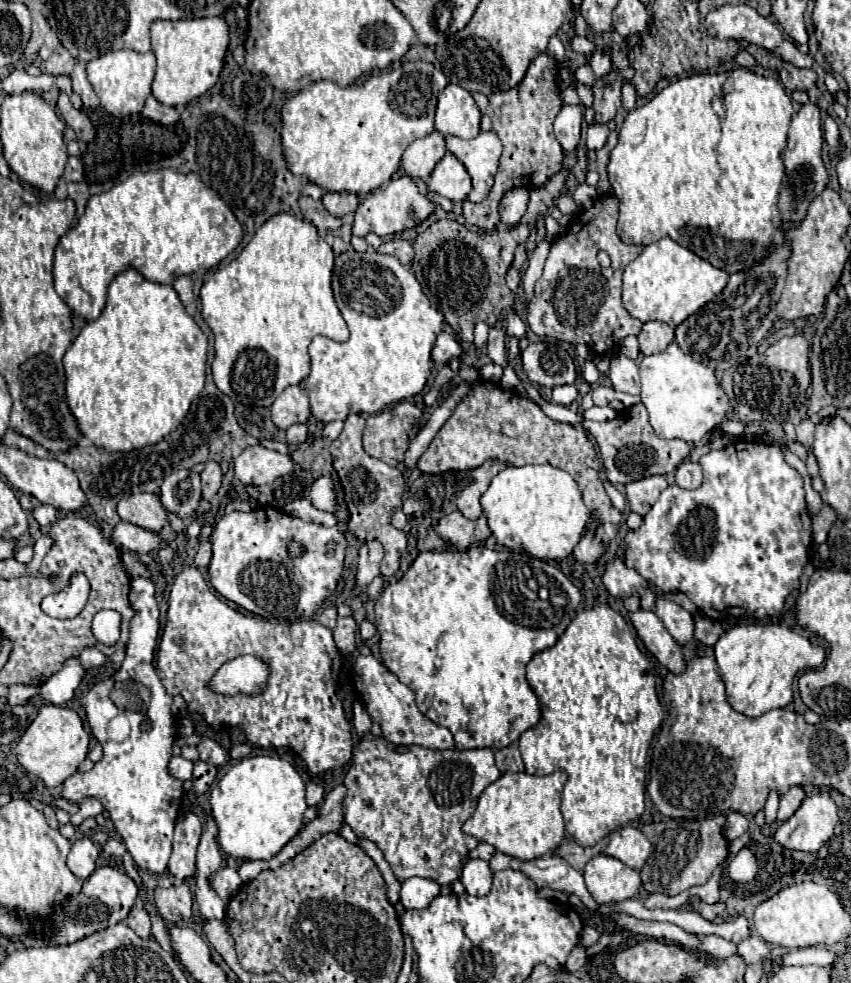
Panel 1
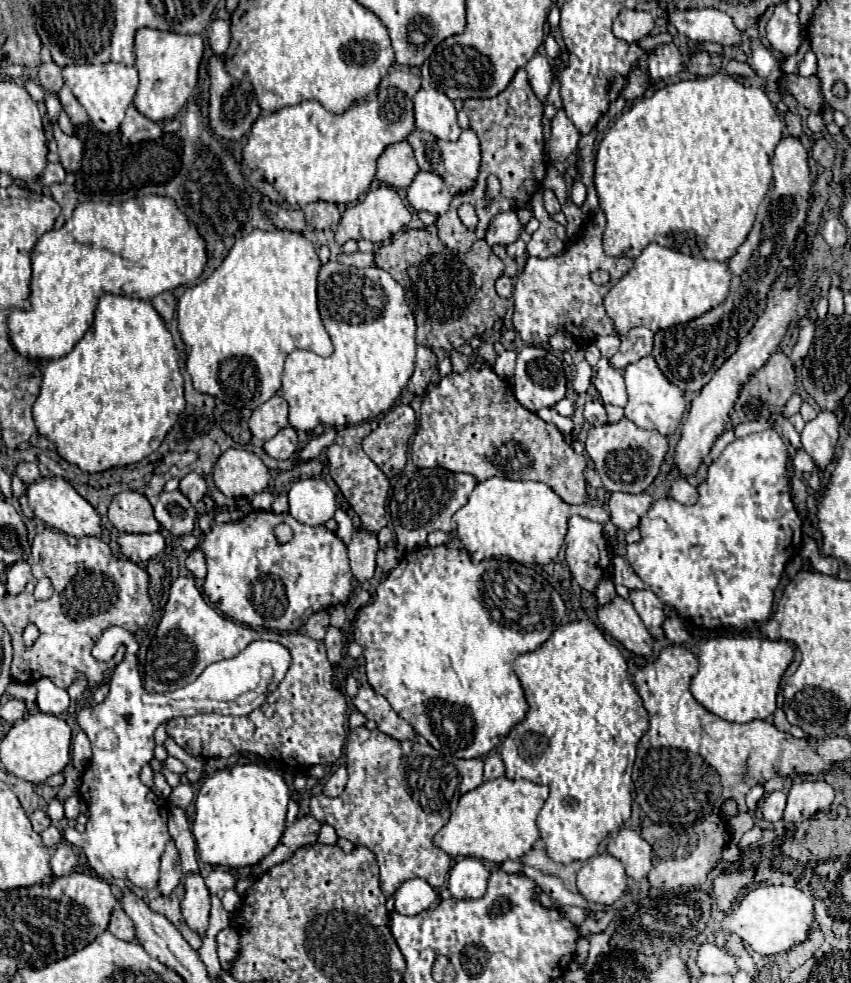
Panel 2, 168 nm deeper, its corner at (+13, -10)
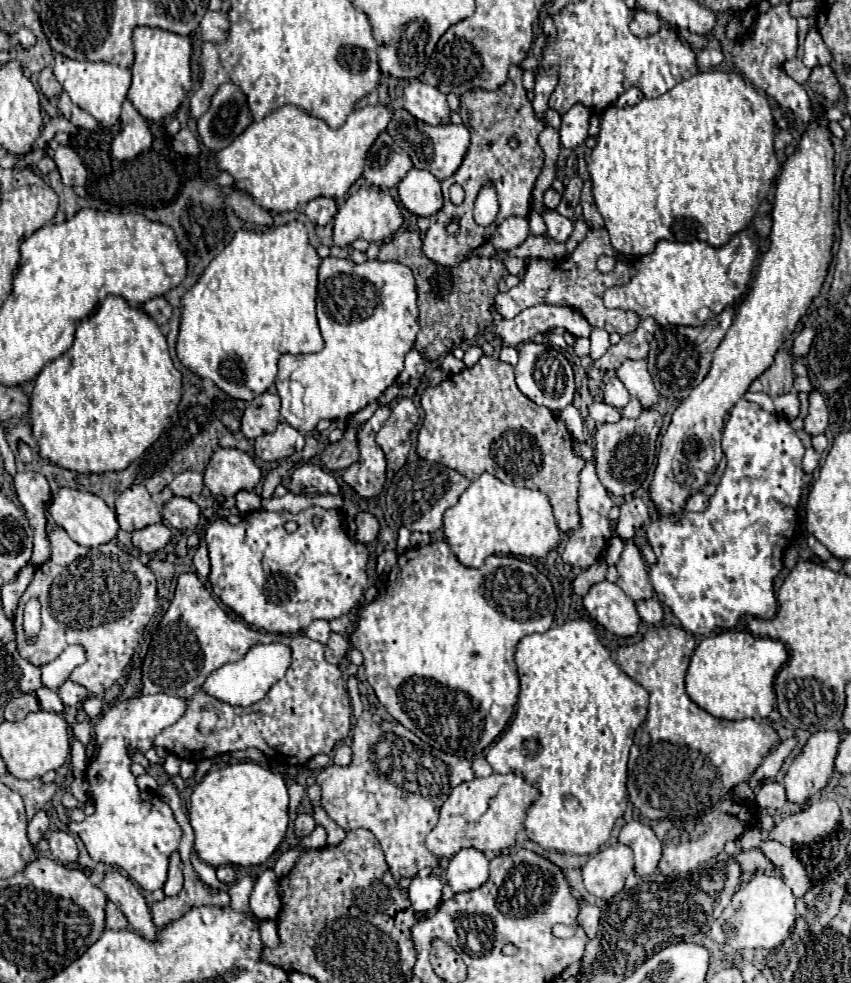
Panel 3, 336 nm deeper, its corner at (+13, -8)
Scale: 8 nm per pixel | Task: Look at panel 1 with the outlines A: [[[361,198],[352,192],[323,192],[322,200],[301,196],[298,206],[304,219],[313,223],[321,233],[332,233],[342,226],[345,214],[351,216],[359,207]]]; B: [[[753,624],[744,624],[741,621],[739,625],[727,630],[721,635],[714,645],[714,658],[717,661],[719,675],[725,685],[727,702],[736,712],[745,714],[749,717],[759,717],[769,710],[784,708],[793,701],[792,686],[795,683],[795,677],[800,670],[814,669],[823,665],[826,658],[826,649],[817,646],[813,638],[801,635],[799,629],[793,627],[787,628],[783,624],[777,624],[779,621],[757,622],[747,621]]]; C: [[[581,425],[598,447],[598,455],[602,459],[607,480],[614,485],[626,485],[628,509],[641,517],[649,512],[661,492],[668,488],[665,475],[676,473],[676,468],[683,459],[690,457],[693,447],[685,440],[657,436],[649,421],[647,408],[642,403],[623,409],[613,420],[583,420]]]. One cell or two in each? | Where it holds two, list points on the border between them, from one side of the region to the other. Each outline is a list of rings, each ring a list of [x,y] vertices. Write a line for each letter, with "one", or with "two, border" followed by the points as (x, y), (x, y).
A: two, border (322, 200), (322, 205), (330, 213), (343, 220)
B: one
C: two, border (664, 476), (662, 474), (649, 475), (633, 480), (626, 485)

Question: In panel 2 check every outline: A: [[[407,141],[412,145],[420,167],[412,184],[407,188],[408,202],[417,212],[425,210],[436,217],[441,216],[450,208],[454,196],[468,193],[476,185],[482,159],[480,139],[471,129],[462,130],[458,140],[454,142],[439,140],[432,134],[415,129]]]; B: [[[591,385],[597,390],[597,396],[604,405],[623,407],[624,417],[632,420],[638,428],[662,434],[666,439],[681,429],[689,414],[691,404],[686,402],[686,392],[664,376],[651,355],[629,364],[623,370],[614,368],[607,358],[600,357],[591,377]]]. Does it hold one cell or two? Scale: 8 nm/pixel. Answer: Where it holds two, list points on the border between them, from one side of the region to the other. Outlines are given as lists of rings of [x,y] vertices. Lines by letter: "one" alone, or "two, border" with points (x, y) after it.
A: two, border (420, 170), (424, 169), (435, 173), (445, 183), (447, 190), (453, 196)
B: two, border (622, 370), (626, 389), (624, 407)

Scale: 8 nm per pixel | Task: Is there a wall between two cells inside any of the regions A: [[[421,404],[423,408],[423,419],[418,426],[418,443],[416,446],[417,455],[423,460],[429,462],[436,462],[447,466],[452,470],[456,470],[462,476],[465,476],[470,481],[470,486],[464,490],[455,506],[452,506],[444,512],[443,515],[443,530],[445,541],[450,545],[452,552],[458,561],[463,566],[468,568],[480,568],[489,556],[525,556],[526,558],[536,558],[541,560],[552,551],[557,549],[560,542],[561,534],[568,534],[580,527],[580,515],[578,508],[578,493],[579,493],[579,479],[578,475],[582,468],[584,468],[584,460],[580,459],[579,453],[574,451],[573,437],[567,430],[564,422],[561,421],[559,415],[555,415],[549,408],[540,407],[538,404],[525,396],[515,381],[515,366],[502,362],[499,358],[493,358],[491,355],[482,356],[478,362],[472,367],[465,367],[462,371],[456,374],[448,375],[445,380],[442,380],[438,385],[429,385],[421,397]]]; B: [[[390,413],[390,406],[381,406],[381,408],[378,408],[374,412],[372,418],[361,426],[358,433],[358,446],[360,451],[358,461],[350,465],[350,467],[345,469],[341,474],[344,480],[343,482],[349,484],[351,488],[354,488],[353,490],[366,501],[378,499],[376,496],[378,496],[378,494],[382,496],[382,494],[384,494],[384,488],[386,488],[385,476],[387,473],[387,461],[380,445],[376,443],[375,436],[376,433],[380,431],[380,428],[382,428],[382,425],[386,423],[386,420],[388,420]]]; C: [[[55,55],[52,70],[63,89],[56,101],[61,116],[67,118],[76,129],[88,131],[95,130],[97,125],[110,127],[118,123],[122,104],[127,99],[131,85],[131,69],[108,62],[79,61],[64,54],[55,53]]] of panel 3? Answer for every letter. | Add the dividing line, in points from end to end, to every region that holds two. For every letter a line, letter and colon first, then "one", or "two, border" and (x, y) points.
A: two, border (470, 481), (486, 471), (505, 483), (541, 491), (551, 506), (555, 525), (560, 534)
B: one
C: two, border (63, 91), (73, 103), (87, 111), (99, 124)

